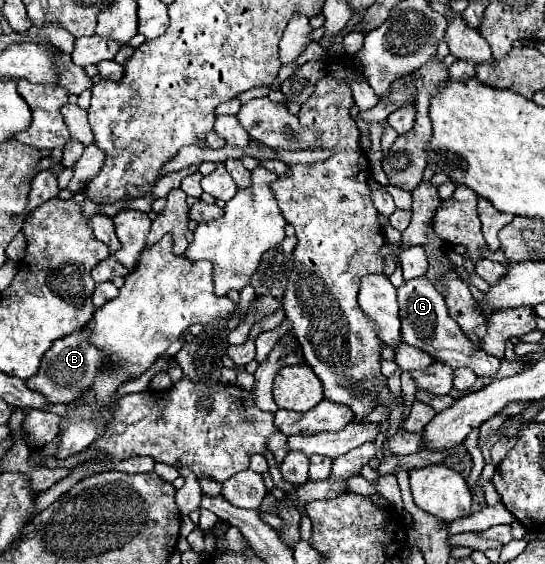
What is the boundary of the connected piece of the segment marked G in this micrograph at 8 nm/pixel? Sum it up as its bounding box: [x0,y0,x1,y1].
[397,276,499,376]

